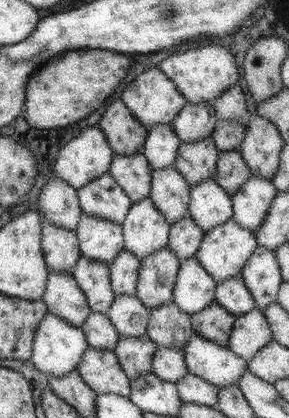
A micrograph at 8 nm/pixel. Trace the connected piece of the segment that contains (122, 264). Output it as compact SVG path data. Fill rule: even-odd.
M124 248L109 265L112 289L116 296L134 296L137 292L141 260Z

